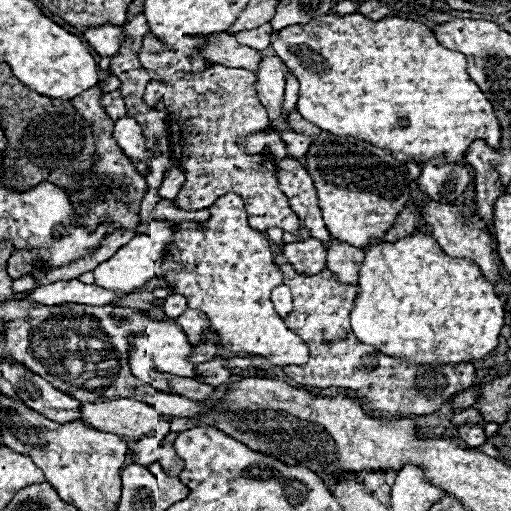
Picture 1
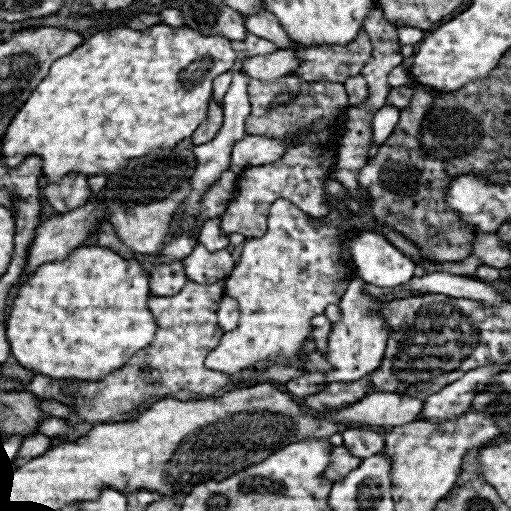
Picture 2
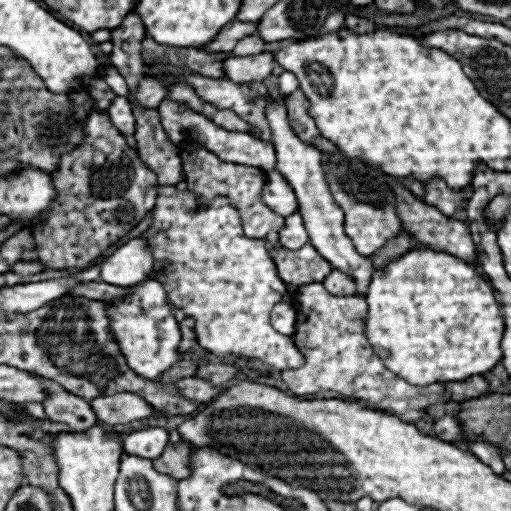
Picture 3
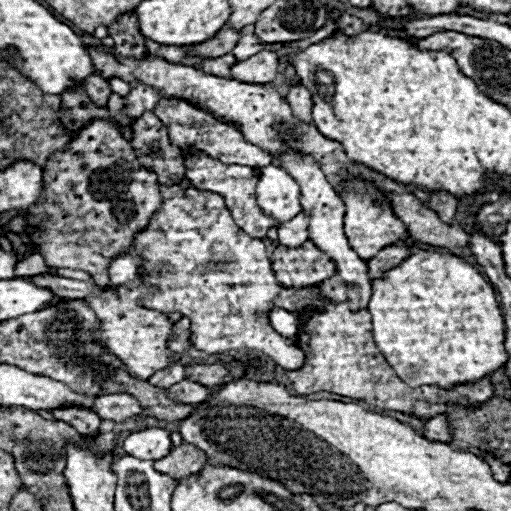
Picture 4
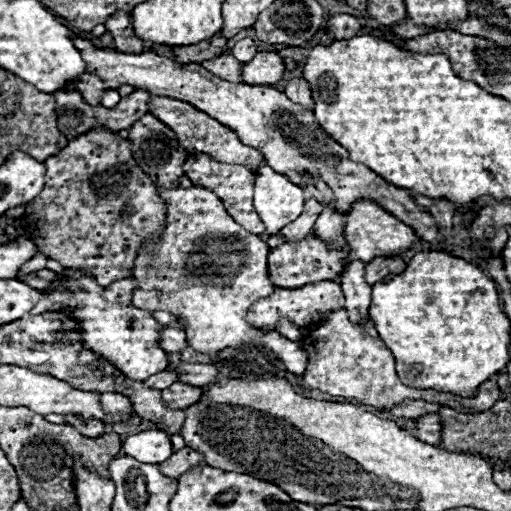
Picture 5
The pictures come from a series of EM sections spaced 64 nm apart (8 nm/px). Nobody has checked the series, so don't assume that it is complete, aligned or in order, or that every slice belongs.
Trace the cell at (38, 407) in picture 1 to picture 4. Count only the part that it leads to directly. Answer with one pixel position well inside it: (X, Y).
(86, 422)

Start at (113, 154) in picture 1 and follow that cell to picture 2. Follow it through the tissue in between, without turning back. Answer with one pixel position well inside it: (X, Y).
(405, 190)

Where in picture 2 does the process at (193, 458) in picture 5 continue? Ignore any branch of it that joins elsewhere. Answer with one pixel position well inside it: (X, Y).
(341, 461)

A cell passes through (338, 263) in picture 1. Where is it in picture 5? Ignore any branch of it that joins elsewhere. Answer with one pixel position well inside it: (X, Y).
(309, 305)

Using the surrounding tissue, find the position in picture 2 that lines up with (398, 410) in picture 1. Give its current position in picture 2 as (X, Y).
(113, 418)

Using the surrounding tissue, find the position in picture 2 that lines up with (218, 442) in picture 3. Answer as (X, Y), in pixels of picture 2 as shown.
(292, 442)

